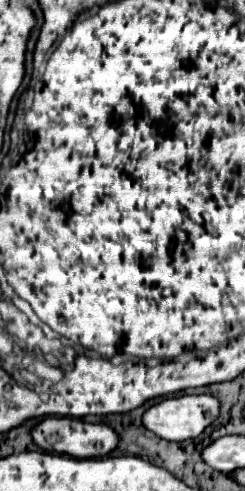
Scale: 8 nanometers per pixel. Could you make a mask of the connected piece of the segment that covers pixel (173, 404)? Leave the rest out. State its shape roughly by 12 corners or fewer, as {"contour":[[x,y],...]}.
{"contour":[[208,394],[164,398],[142,424],[156,436],[196,438],[216,416]]}

